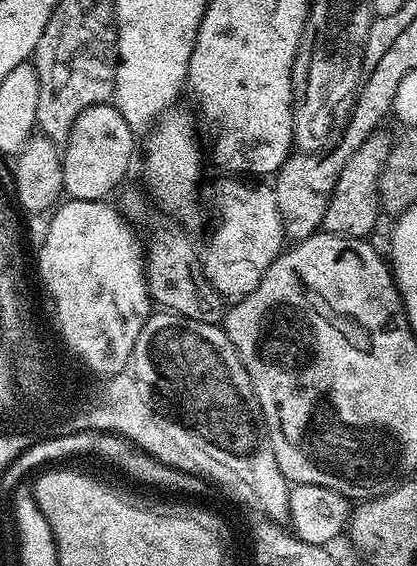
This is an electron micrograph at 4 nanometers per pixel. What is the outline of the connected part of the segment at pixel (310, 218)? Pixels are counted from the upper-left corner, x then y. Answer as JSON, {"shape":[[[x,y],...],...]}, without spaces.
{"shape":[[[349,115],[341,127],[341,136],[326,151],[317,151],[314,155],[290,154],[285,164],[277,170],[272,186],[279,203],[283,229],[290,240],[300,241],[322,230],[327,205],[343,165],[351,161],[355,149],[359,149],[359,145],[363,145],[363,141],[367,141],[367,137],[380,128],[377,127],[380,123],[381,119],[377,115]]]}

